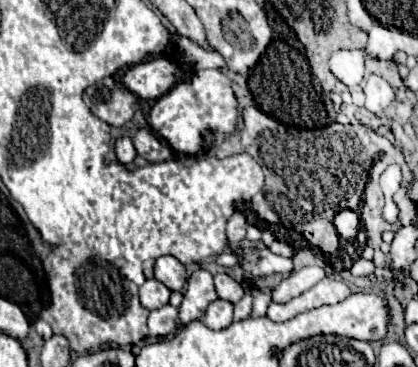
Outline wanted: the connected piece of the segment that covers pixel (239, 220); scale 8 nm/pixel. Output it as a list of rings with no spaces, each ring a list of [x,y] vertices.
[[[236,212],[234,214],[234,218],[230,218],[228,220],[228,228],[226,228],[226,236],[228,236],[228,242],[230,244],[238,244],[238,242],[242,242],[244,238],[246,238],[246,228],[248,228],[248,222],[246,222],[246,218],[240,214],[240,212]]]

